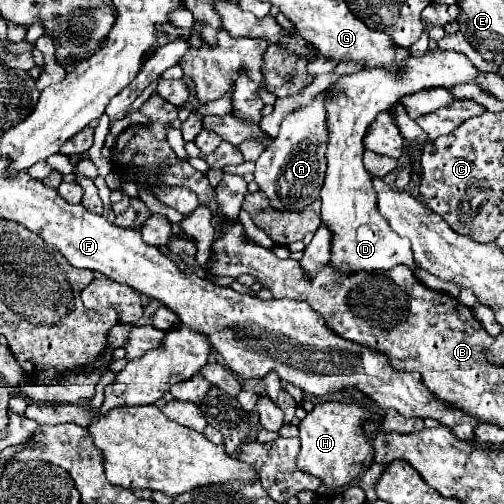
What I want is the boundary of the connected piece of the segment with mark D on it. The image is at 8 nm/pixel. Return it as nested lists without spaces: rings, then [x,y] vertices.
[[[429,50],[425,56],[417,58],[417,56],[407,56],[399,68],[389,68],[389,66],[377,66],[371,68],[367,72],[359,72],[353,76],[343,76],[339,78],[337,84],[331,86],[331,96],[325,102],[327,108],[327,126],[329,126],[329,146],[327,146],[327,174],[325,174],[325,182],[321,188],[321,222],[323,226],[327,226],[331,230],[331,260],[329,266],[333,268],[335,276],[345,276],[345,274],[353,274],[353,272],[387,272],[389,268],[397,266],[397,264],[405,264],[407,268],[411,268],[413,272],[417,270],[417,264],[413,260],[413,252],[409,248],[409,240],[397,236],[389,224],[385,224],[385,220],[381,220],[381,214],[377,212],[377,194],[373,190],[371,184],[371,174],[363,168],[363,138],[369,130],[369,126],[373,124],[375,116],[383,110],[391,110],[391,106],[395,102],[399,102],[399,98],[409,96],[413,92],[425,90],[425,88],[437,88],[437,86],[453,86],[459,82],[473,82],[477,76],[477,68],[459,52],[451,52],[451,50]]]

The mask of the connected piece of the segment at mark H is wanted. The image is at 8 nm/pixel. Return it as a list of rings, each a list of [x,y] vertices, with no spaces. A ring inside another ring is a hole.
[[[319,402],[299,424],[301,452],[297,456],[297,468],[317,476],[327,488],[343,488],[353,482],[369,460],[373,460],[371,438],[363,430],[363,422],[379,422],[367,408],[353,402]]]

